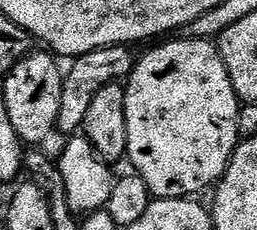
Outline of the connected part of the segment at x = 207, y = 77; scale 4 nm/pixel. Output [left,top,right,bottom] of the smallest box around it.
[121,38,241,200]

